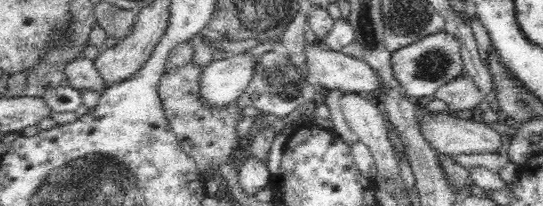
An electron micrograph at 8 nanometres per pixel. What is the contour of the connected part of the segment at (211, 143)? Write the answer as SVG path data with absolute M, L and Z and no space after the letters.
M223 32L209 33L212 37L211 41L207 40L207 51L211 51L211 55L207 55L207 59L203 59L203 63L199 63L199 59L192 59L184 66L174 67L165 72L159 83L158 93L164 108L164 113L171 132L176 136L179 146L185 151L188 157L197 165L197 171L201 171L213 189L224 188L226 181L219 175L219 167L221 163L228 163L234 148L237 148L237 121L241 121L243 115L243 105L239 105L237 101L227 104L227 107L210 108L203 103L200 97L200 78L203 75L203 69L207 69L207 65L211 65L213 61L221 61L221 59L229 59L234 54L231 51L223 51L215 45L219 43L227 43L227 41L243 41L239 38L229 38L229 35Z

